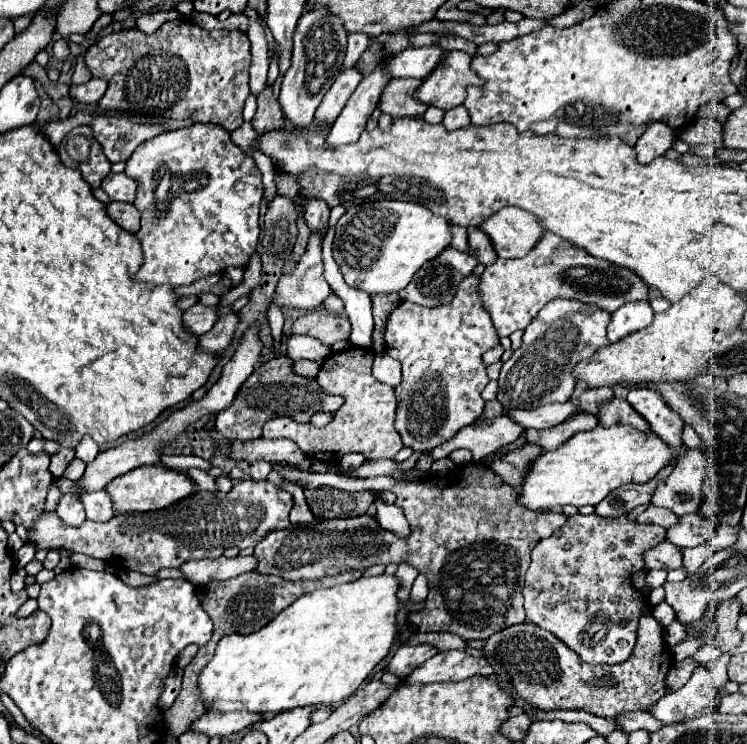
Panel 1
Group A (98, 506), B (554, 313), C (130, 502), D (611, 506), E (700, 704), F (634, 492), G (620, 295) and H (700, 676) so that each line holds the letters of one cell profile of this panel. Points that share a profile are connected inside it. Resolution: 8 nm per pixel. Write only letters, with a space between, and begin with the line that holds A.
A
B
C
D F
E H
G

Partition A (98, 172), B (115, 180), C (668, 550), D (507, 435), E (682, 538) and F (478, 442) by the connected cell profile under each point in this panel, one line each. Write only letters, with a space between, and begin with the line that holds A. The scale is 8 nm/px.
A
B
C
D F
E

